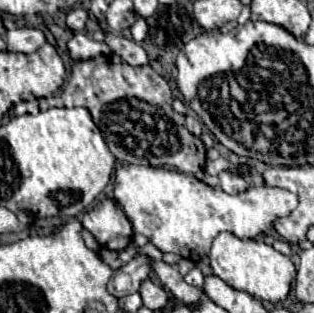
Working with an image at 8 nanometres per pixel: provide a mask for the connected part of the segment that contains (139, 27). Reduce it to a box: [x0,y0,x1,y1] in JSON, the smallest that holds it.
[130,16,148,42]

